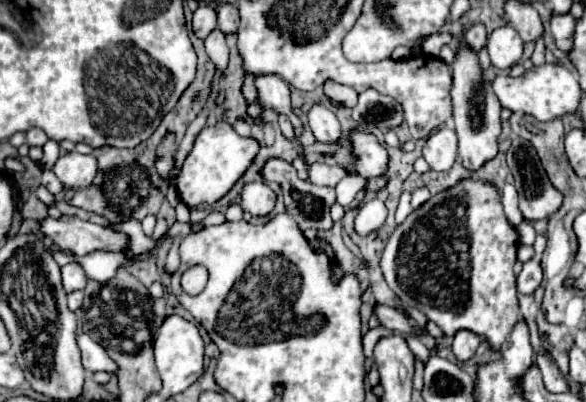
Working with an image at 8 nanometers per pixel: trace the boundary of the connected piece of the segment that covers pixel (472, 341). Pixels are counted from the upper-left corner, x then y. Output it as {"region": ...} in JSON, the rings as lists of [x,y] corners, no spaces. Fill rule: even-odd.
{"region":[[[461,330],[461,332],[455,334],[451,350],[453,350],[453,354],[455,354],[455,358],[459,362],[469,362],[475,356],[475,350],[477,350],[479,342],[481,342],[479,336],[475,336],[475,334],[467,332],[467,330]]]}

